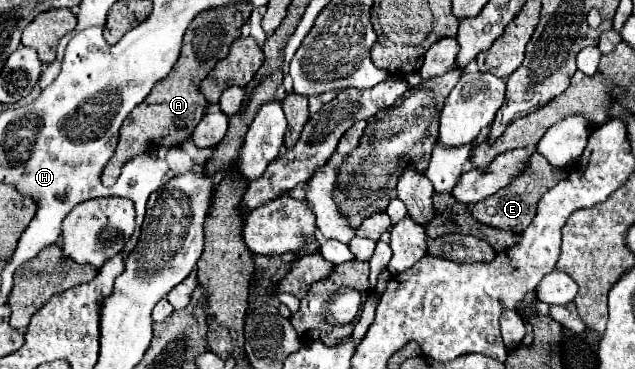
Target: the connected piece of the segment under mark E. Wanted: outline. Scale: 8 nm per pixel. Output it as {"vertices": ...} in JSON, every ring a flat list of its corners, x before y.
{"vertices":[[535,152,533,158,529,160,529,166,525,168,525,172,521,172,521,176,517,176,509,188,501,188,493,196,489,196,473,206,473,218,477,218,479,222,485,222,489,226,519,234,533,222,535,212,537,212,537,202,541,200,545,190,553,188,557,182,567,180,567,178,569,178,567,168,553,168,539,152]]}

